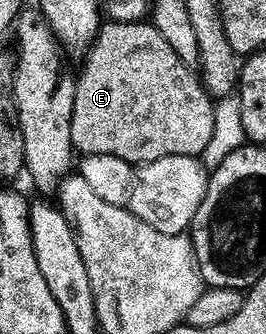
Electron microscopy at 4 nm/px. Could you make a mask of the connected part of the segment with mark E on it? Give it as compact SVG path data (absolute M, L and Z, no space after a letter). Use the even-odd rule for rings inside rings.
M104 20L99 26L99 32L91 43L89 52L82 62L83 70L79 73L79 82L73 85L71 98L71 143L80 154L86 155L117 155L117 159L125 159L133 167L149 163L153 159L165 159L169 155L189 155L199 157L205 151L209 139L213 139L213 119L215 107L212 98L204 92L203 86L196 74L177 57L169 44L161 37L161 32L146 20L141 21L113 21Z

